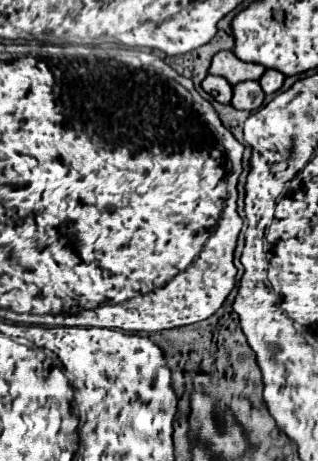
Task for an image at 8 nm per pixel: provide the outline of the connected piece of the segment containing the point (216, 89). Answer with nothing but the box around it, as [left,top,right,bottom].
[202,75,232,103]

